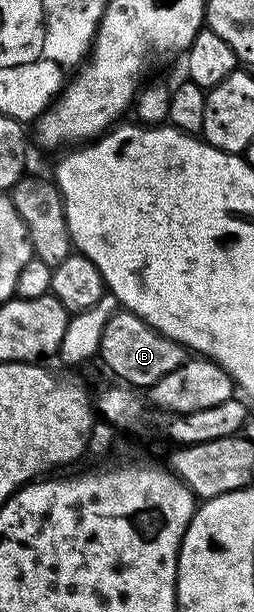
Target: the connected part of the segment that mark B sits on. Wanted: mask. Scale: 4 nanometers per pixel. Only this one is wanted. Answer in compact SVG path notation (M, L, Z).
M125 310L116 311L108 320L101 338L100 358L127 385L134 388L153 387L156 381L166 377L185 363L186 352L170 337L162 336L137 315Z

